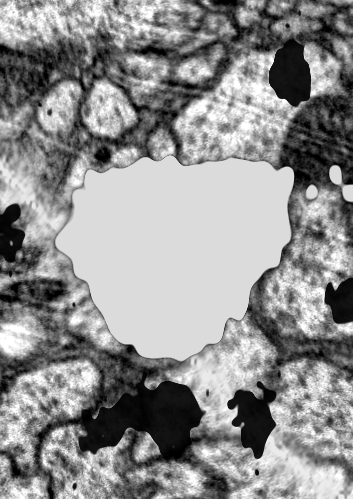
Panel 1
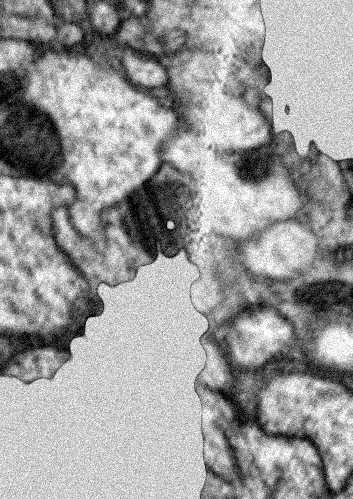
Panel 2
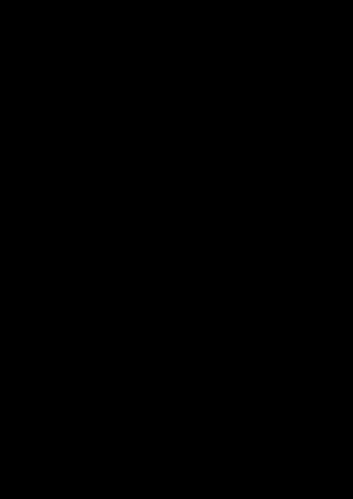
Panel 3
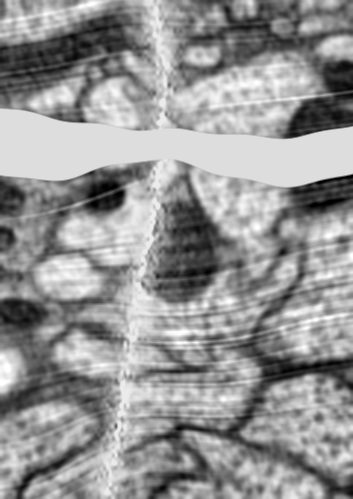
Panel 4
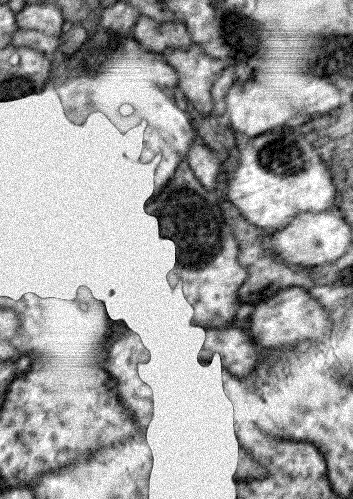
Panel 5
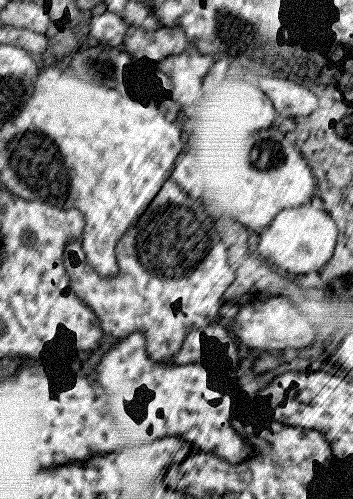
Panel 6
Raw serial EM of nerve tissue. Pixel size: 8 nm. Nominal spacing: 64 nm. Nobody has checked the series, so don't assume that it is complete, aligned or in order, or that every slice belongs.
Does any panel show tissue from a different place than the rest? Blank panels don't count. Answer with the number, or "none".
none

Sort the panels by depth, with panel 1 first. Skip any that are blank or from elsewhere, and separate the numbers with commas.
1, 2, 4, 6, 5

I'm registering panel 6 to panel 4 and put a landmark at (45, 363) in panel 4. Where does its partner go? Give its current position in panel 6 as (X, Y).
(311, 339)

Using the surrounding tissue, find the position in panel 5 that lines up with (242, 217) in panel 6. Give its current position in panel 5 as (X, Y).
(252, 215)

